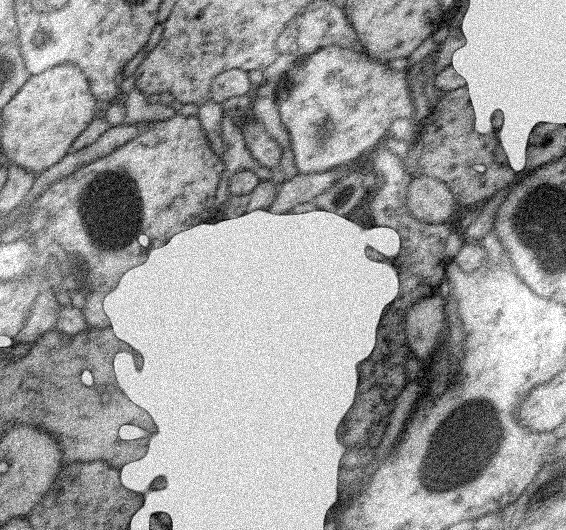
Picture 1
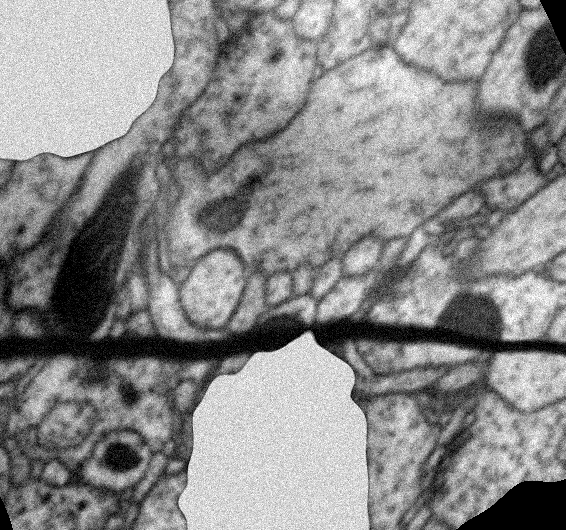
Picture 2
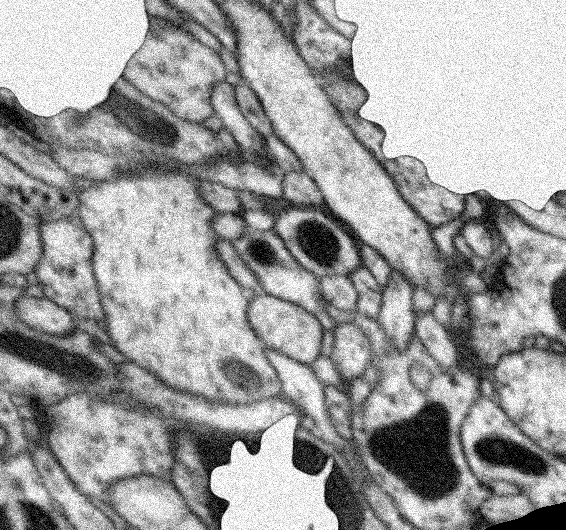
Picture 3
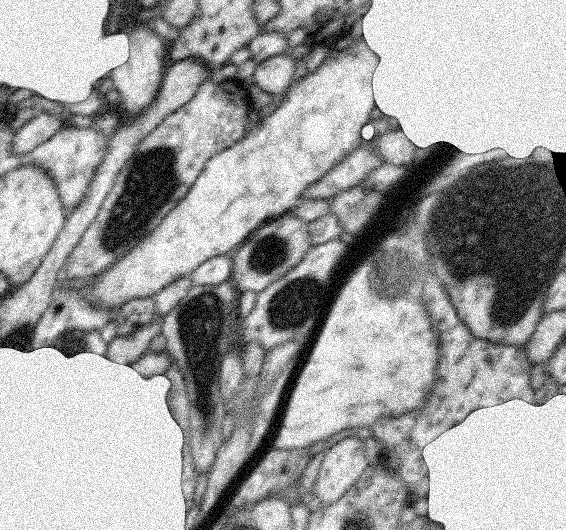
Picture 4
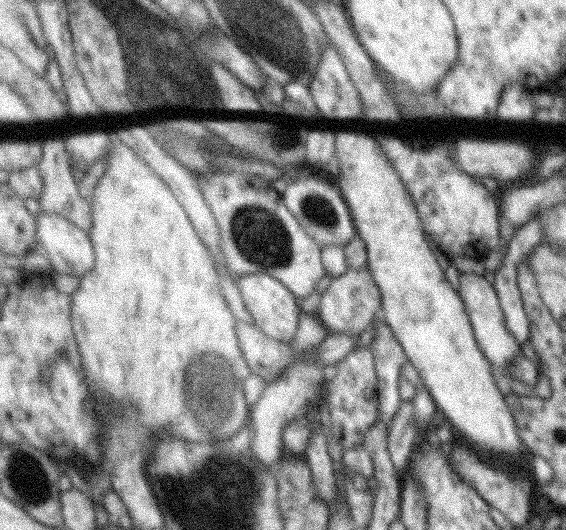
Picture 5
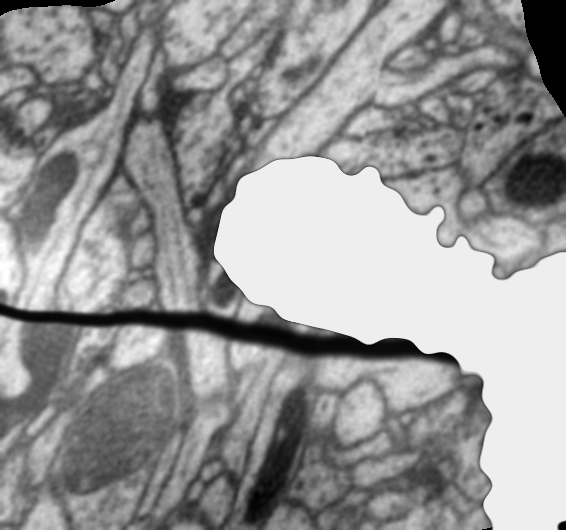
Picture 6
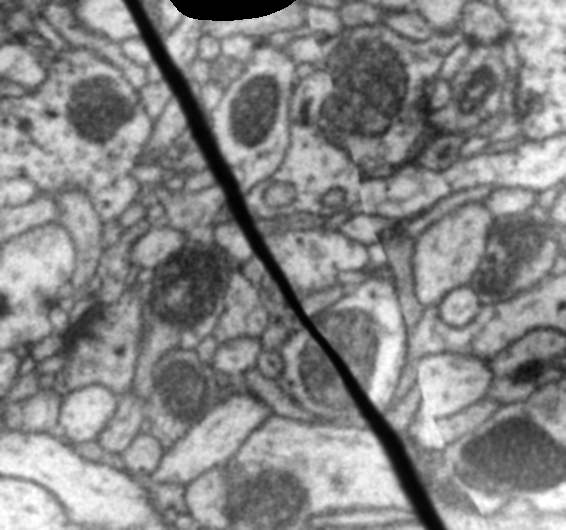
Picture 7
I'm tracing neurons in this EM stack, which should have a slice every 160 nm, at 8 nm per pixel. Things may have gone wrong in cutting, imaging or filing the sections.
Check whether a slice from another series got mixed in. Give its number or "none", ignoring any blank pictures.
7

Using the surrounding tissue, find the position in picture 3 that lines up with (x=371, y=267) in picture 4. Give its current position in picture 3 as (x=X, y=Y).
(x=258, y=377)

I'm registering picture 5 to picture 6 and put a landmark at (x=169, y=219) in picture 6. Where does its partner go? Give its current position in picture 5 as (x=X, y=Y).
(x=388, y=159)

